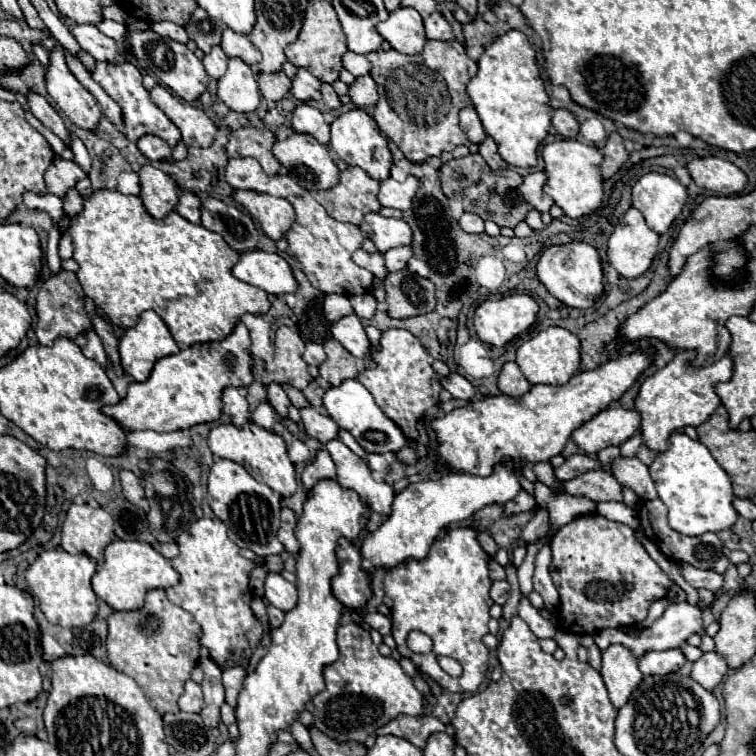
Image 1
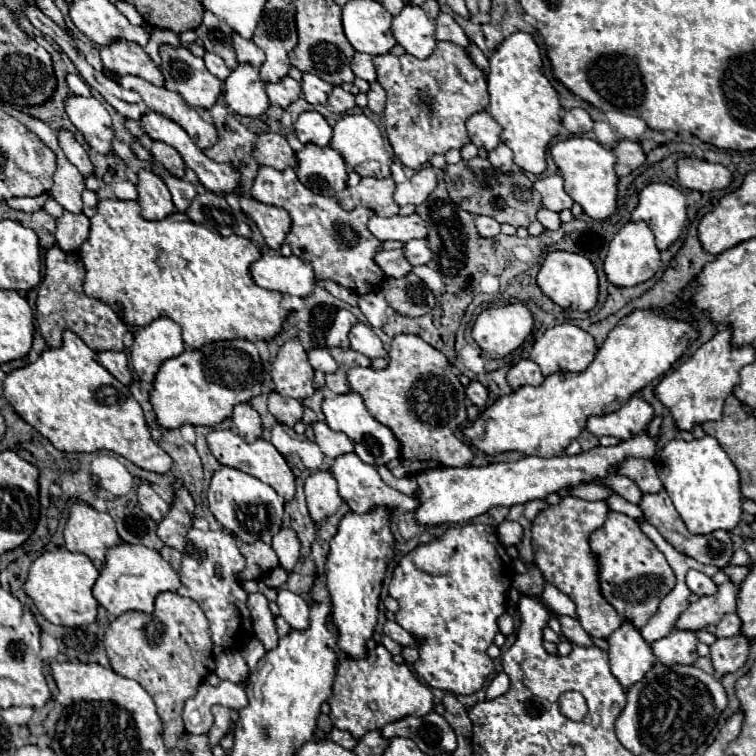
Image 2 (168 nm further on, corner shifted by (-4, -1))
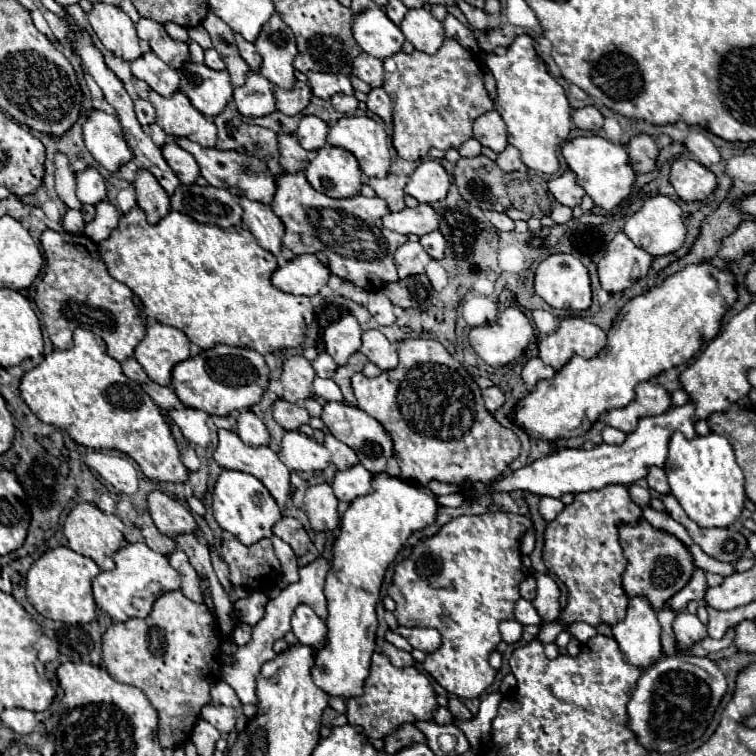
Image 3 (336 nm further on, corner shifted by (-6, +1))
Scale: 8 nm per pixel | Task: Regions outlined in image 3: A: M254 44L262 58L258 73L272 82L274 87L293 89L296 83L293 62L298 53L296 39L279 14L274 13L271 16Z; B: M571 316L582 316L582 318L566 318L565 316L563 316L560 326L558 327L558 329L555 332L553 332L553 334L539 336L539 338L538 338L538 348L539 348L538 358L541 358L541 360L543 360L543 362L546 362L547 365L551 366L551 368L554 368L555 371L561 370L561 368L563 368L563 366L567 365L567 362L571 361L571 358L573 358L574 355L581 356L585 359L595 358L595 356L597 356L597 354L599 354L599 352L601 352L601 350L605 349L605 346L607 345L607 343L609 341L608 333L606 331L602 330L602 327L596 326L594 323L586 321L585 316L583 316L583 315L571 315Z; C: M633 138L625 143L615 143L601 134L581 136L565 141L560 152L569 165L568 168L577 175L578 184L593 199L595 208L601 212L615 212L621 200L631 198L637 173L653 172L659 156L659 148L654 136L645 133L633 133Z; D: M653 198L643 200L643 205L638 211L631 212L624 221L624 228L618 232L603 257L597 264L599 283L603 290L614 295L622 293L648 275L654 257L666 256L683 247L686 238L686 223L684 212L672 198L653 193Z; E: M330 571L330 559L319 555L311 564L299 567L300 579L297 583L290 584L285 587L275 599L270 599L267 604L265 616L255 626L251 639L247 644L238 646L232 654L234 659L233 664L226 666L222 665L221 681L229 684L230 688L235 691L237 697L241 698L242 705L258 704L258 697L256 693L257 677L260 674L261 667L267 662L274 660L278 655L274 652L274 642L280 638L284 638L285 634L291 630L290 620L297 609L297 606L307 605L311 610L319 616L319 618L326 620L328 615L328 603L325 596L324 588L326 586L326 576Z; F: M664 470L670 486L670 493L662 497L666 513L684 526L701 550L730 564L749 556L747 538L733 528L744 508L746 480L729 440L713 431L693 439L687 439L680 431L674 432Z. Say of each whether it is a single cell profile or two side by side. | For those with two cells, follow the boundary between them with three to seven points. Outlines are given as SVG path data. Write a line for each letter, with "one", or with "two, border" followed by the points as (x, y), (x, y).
A: one
B: one
C: two, border (625, 143), (626, 152), (636, 173)
D: two, border (622, 230), (639, 248), (644, 249), (653, 257)
E: one
F: two, border (669, 493), (675, 498), (682, 509), (703, 527), (732, 527)

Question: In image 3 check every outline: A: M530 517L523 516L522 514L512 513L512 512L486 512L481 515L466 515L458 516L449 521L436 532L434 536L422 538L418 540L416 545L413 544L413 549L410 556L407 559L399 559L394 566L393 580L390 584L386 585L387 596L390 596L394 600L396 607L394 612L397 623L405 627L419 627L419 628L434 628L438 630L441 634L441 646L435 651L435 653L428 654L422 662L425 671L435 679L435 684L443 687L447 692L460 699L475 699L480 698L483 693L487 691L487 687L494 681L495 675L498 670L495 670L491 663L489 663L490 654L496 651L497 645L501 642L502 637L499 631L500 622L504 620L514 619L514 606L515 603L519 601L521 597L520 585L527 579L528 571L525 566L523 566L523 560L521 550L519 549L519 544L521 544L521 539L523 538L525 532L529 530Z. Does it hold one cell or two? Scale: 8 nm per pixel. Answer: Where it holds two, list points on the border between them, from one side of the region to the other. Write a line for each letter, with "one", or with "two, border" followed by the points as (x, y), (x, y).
A: one

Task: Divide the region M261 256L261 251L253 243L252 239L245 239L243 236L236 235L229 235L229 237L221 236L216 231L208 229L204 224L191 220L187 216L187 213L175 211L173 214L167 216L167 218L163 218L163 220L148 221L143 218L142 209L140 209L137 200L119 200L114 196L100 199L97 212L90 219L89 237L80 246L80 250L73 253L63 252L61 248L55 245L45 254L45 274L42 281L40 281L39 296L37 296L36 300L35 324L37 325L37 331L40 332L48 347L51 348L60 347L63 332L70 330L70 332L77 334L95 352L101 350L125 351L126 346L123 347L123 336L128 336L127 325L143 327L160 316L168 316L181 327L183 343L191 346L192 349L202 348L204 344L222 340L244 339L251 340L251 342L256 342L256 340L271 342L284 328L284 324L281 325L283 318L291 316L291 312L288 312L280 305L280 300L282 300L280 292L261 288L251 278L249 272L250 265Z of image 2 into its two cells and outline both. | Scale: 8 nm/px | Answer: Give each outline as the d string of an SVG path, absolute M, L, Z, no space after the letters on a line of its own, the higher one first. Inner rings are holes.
M114 196L100 199L97 212L90 219L89 237L78 253L86 270L83 279L86 296L118 308L128 326L143 327L160 316L168 316L181 327L183 343L192 349L222 340L271 342L284 328L283 318L291 316L280 305L280 292L261 288L251 278L250 265L262 256L252 239L221 236L191 220L187 213L175 211L163 220L148 221L143 218L137 200L119 200Z
M55 245L46 252L44 262L45 274L38 289L35 324L48 347L60 347L63 332L70 330L95 352L101 350L125 351L123 336L128 336L128 330L119 309L85 295L83 279L86 270L83 267L80 253L63 252Z

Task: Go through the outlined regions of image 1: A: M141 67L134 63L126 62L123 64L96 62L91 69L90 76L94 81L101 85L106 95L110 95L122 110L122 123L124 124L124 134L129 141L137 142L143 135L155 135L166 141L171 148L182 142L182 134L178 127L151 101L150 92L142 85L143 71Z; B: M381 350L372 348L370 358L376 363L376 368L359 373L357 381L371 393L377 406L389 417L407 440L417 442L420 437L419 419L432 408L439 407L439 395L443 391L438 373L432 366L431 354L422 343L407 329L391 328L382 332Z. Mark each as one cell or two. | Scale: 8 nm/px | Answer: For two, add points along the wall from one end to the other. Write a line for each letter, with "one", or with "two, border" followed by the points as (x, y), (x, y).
A: one
B: one

